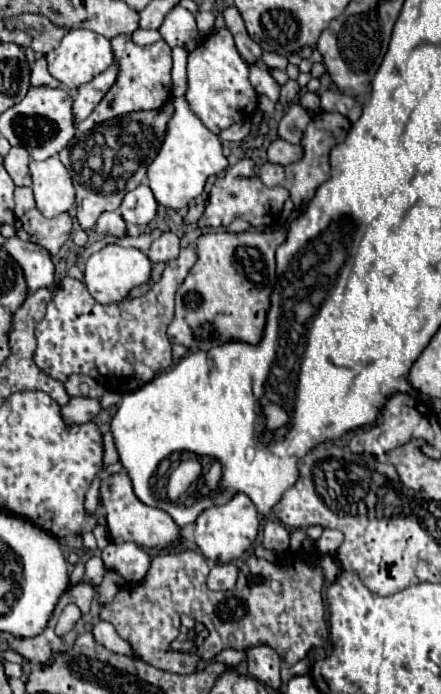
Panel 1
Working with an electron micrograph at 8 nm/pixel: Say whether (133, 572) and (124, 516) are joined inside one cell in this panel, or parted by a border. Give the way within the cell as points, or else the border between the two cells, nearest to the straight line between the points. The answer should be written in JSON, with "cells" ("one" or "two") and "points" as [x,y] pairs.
{"cells":"two","points":[[110,543],[120,544],[125,542],[134,542],[135,544],[137,544],[137,546],[141,546],[141,548],[144,548],[149,551]]}

